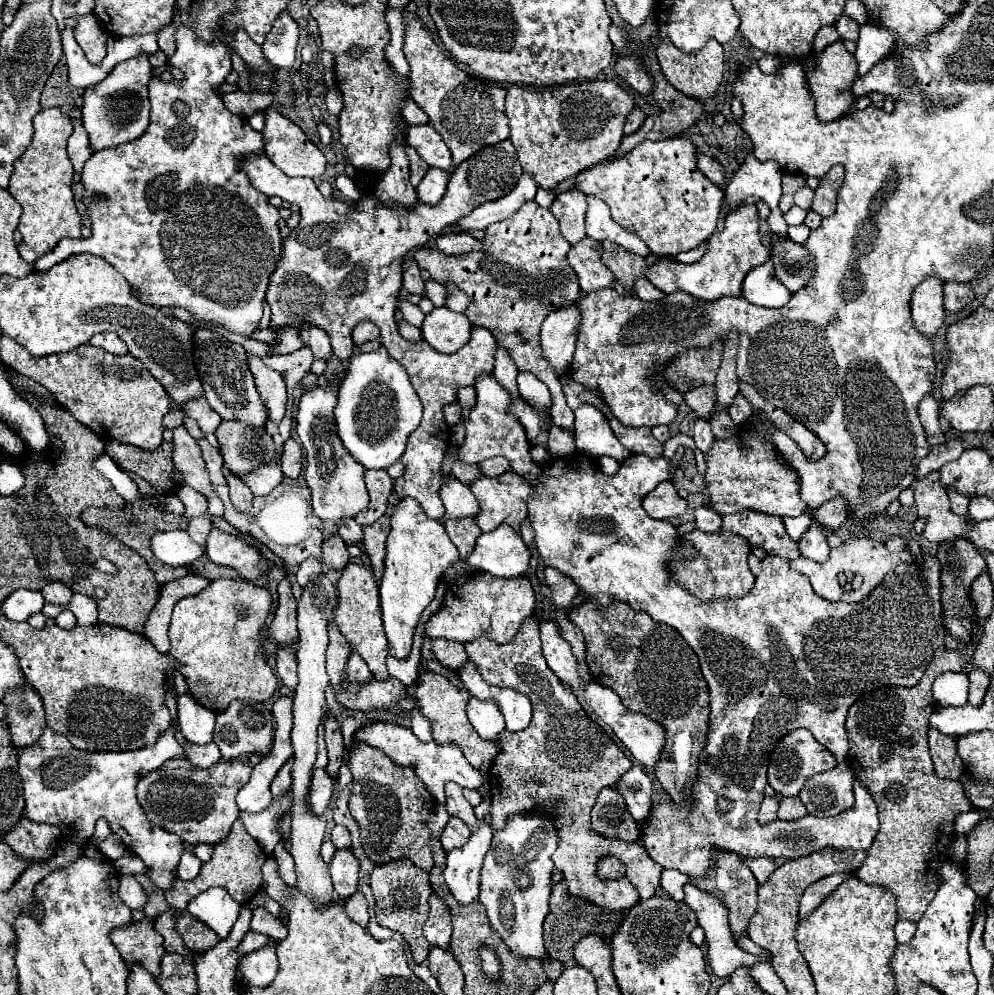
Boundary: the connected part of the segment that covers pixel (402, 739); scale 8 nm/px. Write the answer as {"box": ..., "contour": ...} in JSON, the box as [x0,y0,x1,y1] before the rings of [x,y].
{"box":[354,722,486,804],"contour":[[[372,722],[364,728],[360,728],[356,734],[354,734],[354,744],[358,742],[364,742],[364,744],[370,744],[374,748],[380,748],[386,752],[386,756],[394,762],[394,764],[400,764],[400,766],[414,766],[416,774],[420,776],[420,780],[424,782],[426,788],[432,796],[434,796],[437,803],[445,804],[445,791],[444,787],[446,782],[456,782],[458,786],[462,788],[480,788],[484,782],[486,782],[486,776],[472,768],[472,764],[464,758],[462,750],[456,746],[456,744],[436,744],[436,742],[420,742],[414,732],[406,726],[400,726],[396,722]]]}

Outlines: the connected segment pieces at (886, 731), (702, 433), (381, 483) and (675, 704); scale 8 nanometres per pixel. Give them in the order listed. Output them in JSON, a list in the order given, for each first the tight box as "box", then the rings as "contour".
[{"box":[846,650,972,922],"contour":[[[958,650],[946,652],[944,656],[938,656],[930,666],[926,668],[922,680],[912,688],[900,688],[900,686],[886,686],[878,688],[870,694],[864,694],[856,700],[856,704],[850,706],[848,718],[846,718],[846,732],[850,740],[850,752],[848,752],[848,764],[856,772],[856,780],[868,788],[872,800],[878,806],[880,816],[880,830],[868,848],[868,858],[856,870],[856,878],[860,878],[866,884],[876,884],[882,888],[888,888],[896,896],[898,906],[898,920],[912,920],[918,922],[924,914],[926,906],[936,894],[936,888],[940,884],[938,868],[940,862],[946,858],[946,848],[950,844],[952,832],[954,832],[954,816],[960,812],[972,810],[972,804],[964,796],[964,788],[958,780],[942,780],[934,772],[934,764],[930,758],[928,748],[928,730],[930,730],[930,716],[936,710],[936,702],[932,696],[932,684],[936,676],[944,672],[962,672],[962,654]]]},{"box":[692,420,714,454],"contour":[[[696,420],[694,424],[694,434],[692,434],[696,446],[708,454],[712,444],[714,444],[714,438],[712,438],[712,430],[710,430],[710,422],[704,422],[704,420]]]},{"box":[356,470,394,526],"contour":[[[366,470],[364,480],[370,494],[370,504],[368,504],[368,510],[356,514],[356,522],[360,526],[368,526],[386,514],[388,498],[394,486],[394,480],[386,474],[386,470]]]},{"box":[570,600,710,804],"contour":[[[592,600],[570,610],[570,620],[582,630],[586,638],[586,662],[590,666],[590,674],[602,686],[612,688],[624,702],[624,706],[632,712],[642,712],[648,718],[660,722],[666,730],[666,746],[656,770],[656,778],[660,780],[662,788],[668,792],[672,802],[684,804],[692,798],[692,788],[696,784],[698,774],[698,756],[704,750],[708,740],[708,718],[710,718],[710,694],[706,680],[700,672],[698,658],[694,650],[686,644],[686,640],[670,626],[658,624],[648,614],[634,612],[626,602],[614,600],[606,608],[598,608]]]}]

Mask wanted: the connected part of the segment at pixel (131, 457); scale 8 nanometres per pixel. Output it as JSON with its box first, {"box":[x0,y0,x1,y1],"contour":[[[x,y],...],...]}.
{"box":[106,440,180,492],"contour":[[[116,440],[106,442],[106,454],[126,472],[132,472],[158,490],[176,492],[180,482],[174,474],[172,464],[172,444],[162,442],[156,450],[140,450],[130,444],[120,444]]]}

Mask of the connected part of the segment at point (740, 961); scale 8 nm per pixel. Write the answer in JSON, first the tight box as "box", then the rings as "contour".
{"box":[684,884,758,978],"contour":[[[686,884],[684,886],[684,902],[696,912],[698,916],[698,924],[704,928],[706,932],[706,942],[708,942],[708,964],[712,968],[712,972],[720,978],[730,978],[738,968],[744,968],[744,966],[752,966],[754,962],[758,962],[758,956],[754,954],[748,954],[744,950],[740,950],[734,940],[732,940],[732,932],[730,932],[730,926],[728,926],[728,908],[724,906],[724,902],[720,900],[720,896],[714,896],[710,892],[704,892],[704,890],[698,890],[694,884]]]}

